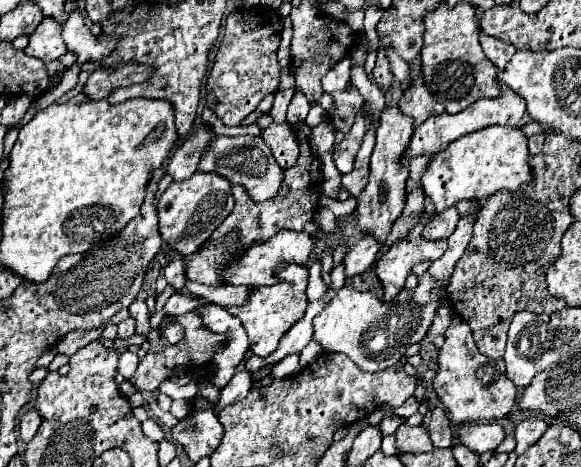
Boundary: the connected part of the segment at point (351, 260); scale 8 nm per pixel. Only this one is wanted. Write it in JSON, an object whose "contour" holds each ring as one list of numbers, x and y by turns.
{"contour":[[363,234,363,238,345,254,345,274,355,276,365,272,375,262,379,250,381,242,373,234]]}

